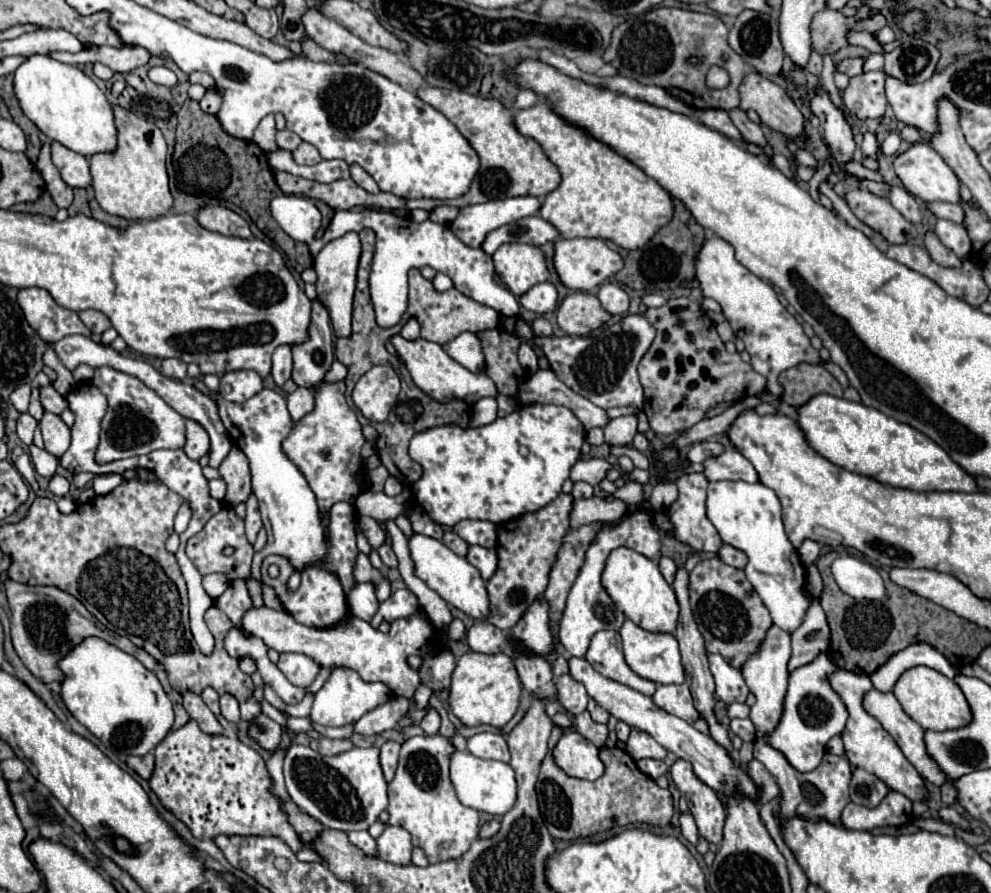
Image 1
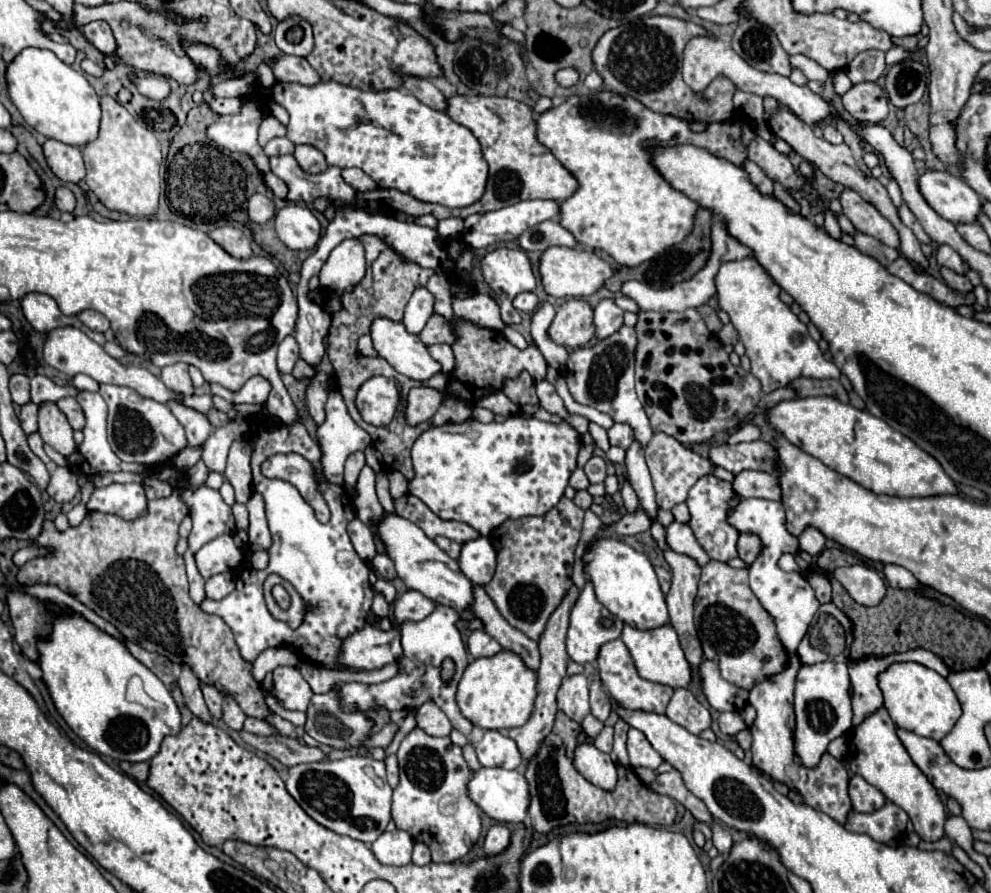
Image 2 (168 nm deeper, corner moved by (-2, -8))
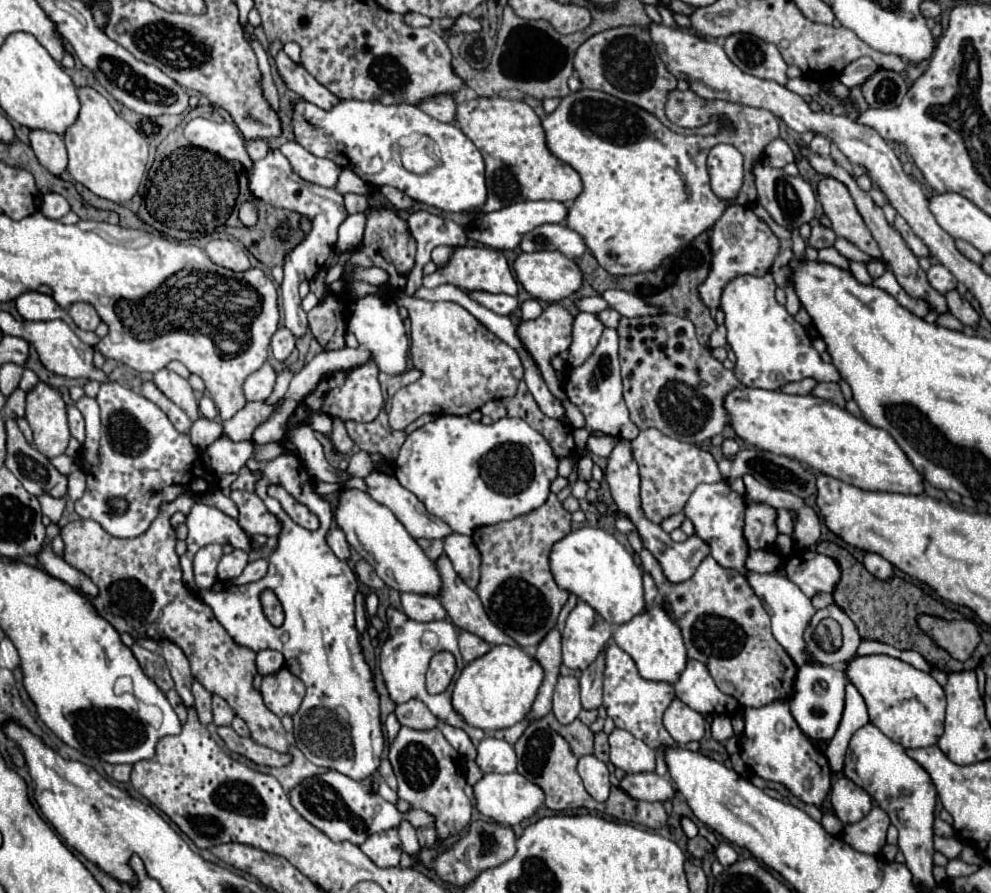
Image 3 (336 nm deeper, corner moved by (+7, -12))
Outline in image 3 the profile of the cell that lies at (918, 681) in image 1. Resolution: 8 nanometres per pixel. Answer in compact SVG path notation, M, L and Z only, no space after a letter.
M871 654L851 658L847 662L845 676L863 696L869 722L877 726L887 738L905 748L925 748L937 744L943 734L945 692L931 674L921 672L897 658Z

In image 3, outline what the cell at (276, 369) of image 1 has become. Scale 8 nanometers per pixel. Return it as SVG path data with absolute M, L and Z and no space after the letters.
M285 326L279 328L273 338L271 338L271 348L273 348L273 354L279 362L285 362L285 358L293 352L295 348L295 336L291 334L291 330L287 330Z

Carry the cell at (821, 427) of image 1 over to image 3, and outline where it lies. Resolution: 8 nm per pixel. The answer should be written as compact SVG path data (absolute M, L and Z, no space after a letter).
M739 386L727 394L723 406L735 434L759 450L795 458L821 474L839 478L861 490L899 494L923 492L923 476L911 466L891 434L867 424L863 418L855 418L833 402L811 394L793 396L783 394L781 390Z

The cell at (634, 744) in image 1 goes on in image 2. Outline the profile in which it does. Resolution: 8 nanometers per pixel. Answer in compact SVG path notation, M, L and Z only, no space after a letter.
M630 728L626 746L628 746L630 766L632 766L632 768L644 766L644 768L656 770L656 768L662 764L662 756L652 748L652 744L646 740L646 736L644 736L640 730Z

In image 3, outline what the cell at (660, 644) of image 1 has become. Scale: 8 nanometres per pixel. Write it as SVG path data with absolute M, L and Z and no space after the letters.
M657 602L655 606L647 606L643 610L643 614L637 614L627 624L621 624L615 630L613 640L621 650L625 650L635 660L639 674L645 680L673 684L681 676L681 672L685 670L687 652L685 652L685 644L683 644L679 624L673 620L671 612L663 608L661 602Z

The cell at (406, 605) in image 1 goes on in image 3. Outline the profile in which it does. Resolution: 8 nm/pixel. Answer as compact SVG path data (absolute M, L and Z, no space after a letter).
M405 592L401 594L401 604L403 604L403 612L417 622L433 622L447 618L447 612L439 602L439 598L431 594Z

